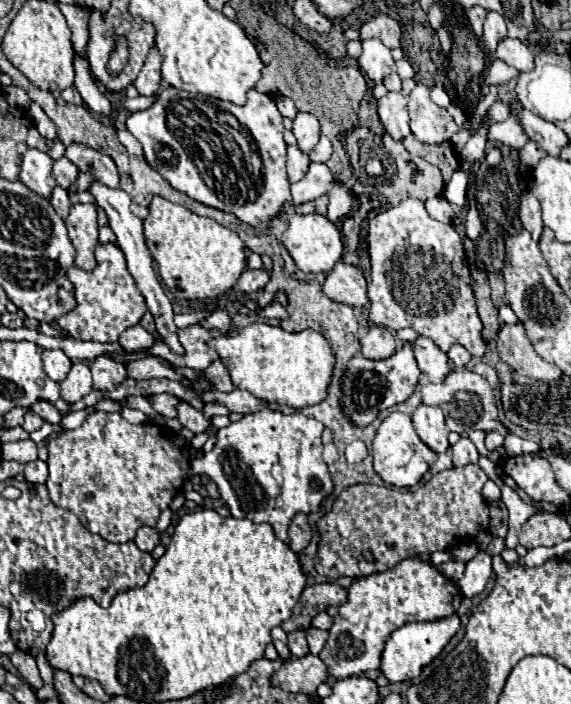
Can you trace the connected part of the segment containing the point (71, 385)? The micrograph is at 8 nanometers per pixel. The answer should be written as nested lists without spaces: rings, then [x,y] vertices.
[[[74,363],[68,377],[60,383],[60,397],[74,405],[92,391],[92,375],[86,363]]]

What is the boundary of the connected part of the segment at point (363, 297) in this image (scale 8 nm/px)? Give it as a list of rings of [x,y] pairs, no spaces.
[[[342,261],[336,263],[336,267],[332,267],[332,271],[326,275],[322,291],[332,301],[338,301],[338,303],[344,303],[350,307],[362,307],[368,303],[366,279],[364,279],[362,271],[354,265],[346,265]]]

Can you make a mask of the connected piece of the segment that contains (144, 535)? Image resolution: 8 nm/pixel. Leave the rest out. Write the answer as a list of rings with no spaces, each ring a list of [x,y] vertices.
[[[140,527],[140,531],[136,533],[134,543],[138,545],[138,549],[150,553],[160,543],[160,533],[154,527]]]

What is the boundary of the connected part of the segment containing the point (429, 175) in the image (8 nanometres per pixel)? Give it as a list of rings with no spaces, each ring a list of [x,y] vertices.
[[[388,133],[383,135],[382,141],[398,167],[394,181],[388,187],[382,187],[382,195],[392,205],[398,205],[404,197],[416,197],[425,202],[442,193],[444,181],[438,167],[418,157],[412,159],[410,153],[404,149],[404,145],[398,141],[392,141]]]

